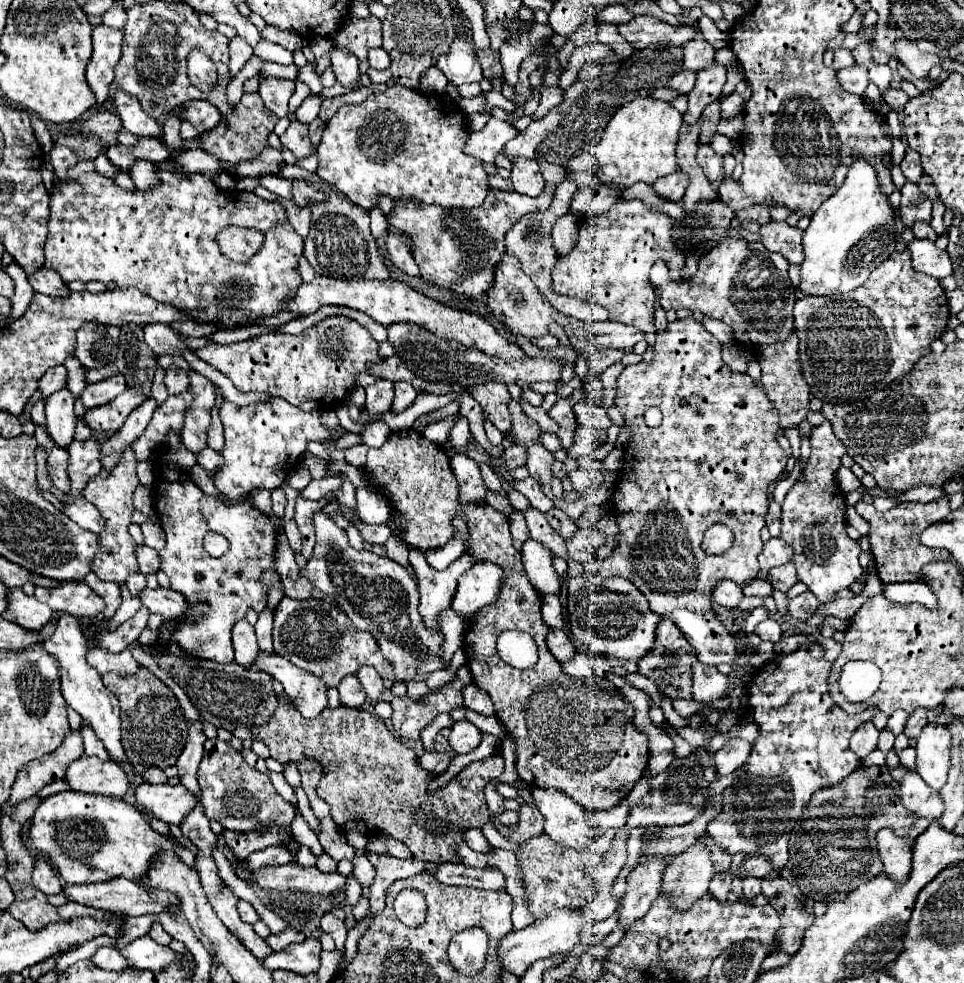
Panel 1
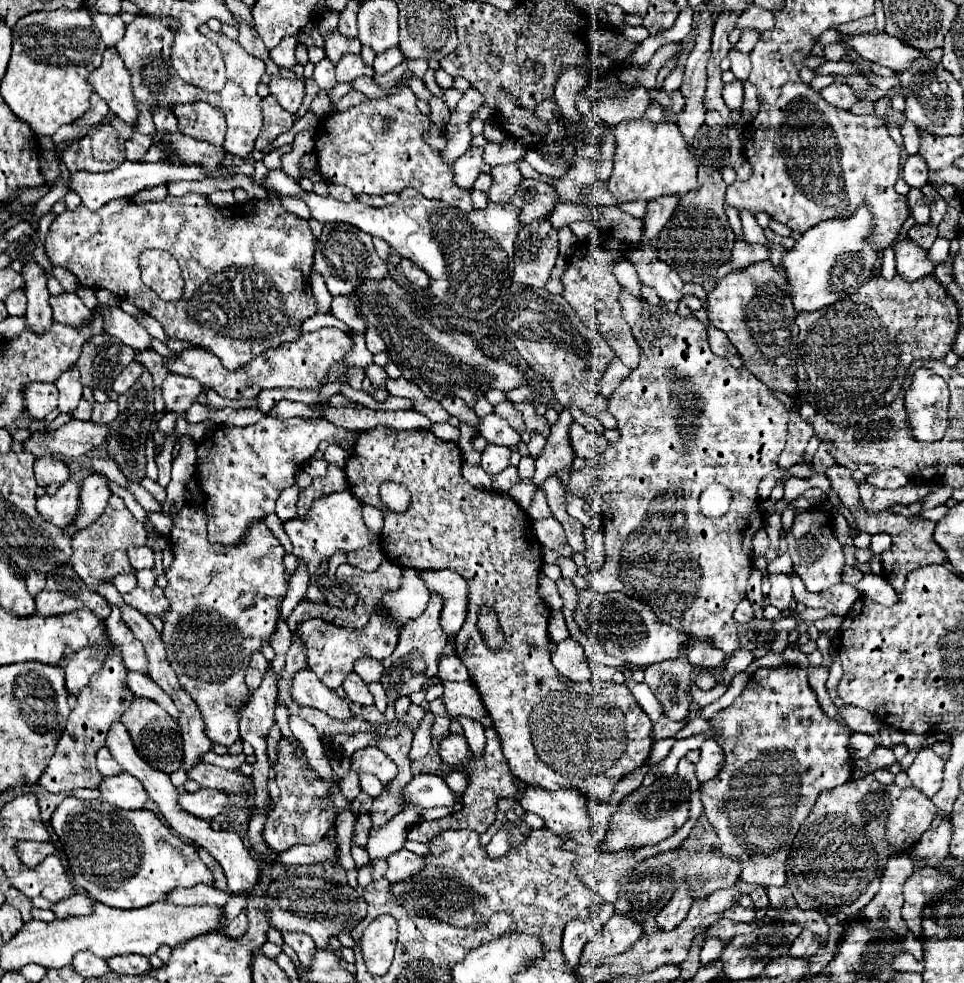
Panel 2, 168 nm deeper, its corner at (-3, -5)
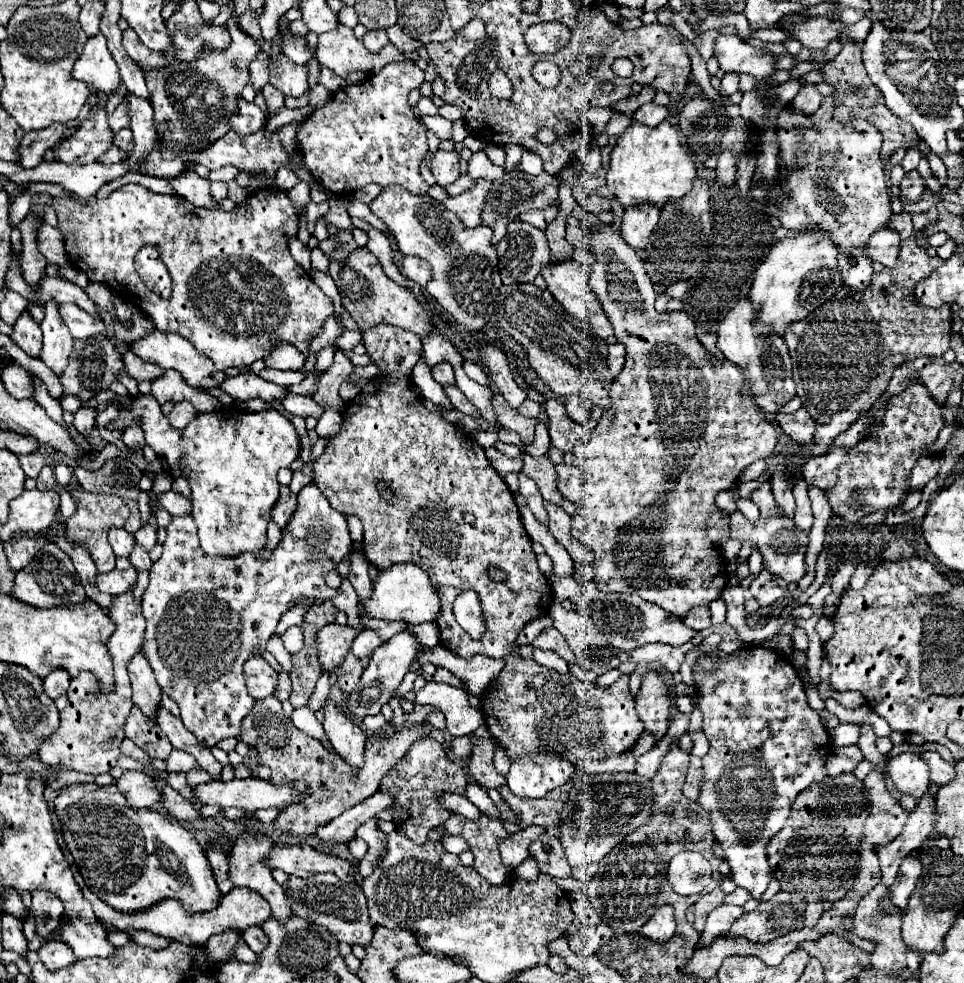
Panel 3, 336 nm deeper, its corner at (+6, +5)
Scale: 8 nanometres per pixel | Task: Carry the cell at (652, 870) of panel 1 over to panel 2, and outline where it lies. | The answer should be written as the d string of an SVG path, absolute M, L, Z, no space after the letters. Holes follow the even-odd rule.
M615 912L605 924L599 940L587 942L581 954L581 964L593 964L609 956L617 956L633 948L633 944L643 936L643 926L629 918L629 914Z

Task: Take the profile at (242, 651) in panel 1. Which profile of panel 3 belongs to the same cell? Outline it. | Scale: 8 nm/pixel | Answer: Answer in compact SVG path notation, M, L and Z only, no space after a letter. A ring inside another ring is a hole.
M254 658L248 664L244 664L244 674L250 696L254 696L256 700L272 696L278 688L278 674L270 668L270 664L264 658Z

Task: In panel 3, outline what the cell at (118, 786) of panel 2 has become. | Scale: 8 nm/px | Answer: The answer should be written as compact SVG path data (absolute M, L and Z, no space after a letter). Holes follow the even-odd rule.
M128 770L116 780L116 786L134 808L152 808L164 800L156 780L144 772Z

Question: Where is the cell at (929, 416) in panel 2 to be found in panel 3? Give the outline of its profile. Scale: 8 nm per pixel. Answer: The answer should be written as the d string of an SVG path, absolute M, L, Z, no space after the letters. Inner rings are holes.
M912 380L906 392L890 398L882 424L872 430L872 436L852 448L832 448L828 454L808 460L804 480L828 492L832 512L854 524L878 510L898 510L906 502L912 468L918 458L928 456L928 446L936 442L944 422L942 408L934 404L920 380Z

